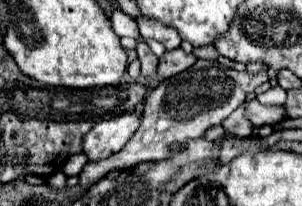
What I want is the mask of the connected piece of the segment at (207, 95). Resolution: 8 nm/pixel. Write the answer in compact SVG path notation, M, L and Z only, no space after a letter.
M206 59L196 61L190 69L184 73L164 79L154 91L146 95L144 103L144 119L140 129L132 135L132 139L124 145L122 151L114 153L112 157L96 163L86 163L86 167L80 171L80 185L88 189L98 179L106 177L112 169L128 169L134 167L140 161L156 161L168 157L168 147L172 143L184 143L186 139L204 137L204 131L220 125L234 109L238 109L246 95L252 93L258 85L268 81L266 71L250 73L250 71L238 71L238 69L226 69L220 63L208 63Z

